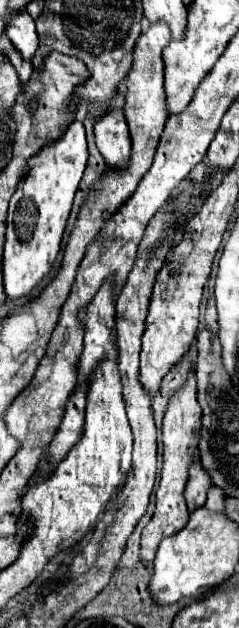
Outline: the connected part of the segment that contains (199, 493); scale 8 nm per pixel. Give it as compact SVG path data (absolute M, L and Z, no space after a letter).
M196 460L192 466L190 466L190 478L188 478L188 484L186 484L186 490L184 490L184 498L188 502L188 510L194 512L196 508L204 506L206 502L206 492L208 488L212 486L212 478L210 474L206 472L206 468L200 464L200 460Z

